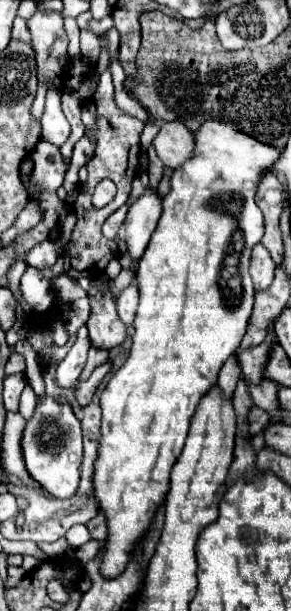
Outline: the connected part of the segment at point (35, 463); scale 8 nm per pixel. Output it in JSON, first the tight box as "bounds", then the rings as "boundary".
{"bounds":[21,395,83,499],"boundary":[[[43,395],[35,407],[35,415],[27,419],[21,437],[23,461],[29,475],[55,499],[71,497],[79,487],[79,463],[83,459],[81,427],[71,405],[63,397]]]}

